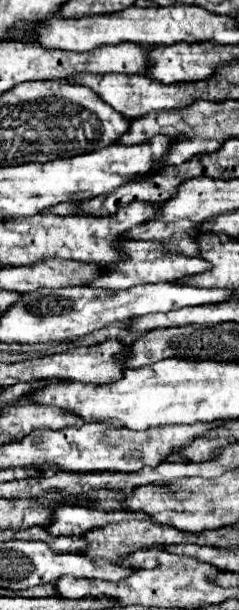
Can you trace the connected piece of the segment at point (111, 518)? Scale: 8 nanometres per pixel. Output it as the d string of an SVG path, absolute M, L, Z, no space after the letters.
M58 504L54 508L54 516L46 530L52 536L82 536L90 528L106 526L108 522L120 522L130 520L130 512L102 512L86 506L74 506L74 504Z

